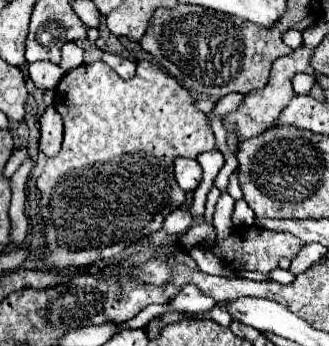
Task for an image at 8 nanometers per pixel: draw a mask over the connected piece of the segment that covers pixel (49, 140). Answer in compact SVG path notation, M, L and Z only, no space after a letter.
M54 106L46 108L46 112L40 116L40 140L38 140L38 148L42 154L46 156L56 156L60 152L60 144L62 144L62 118L56 112Z

